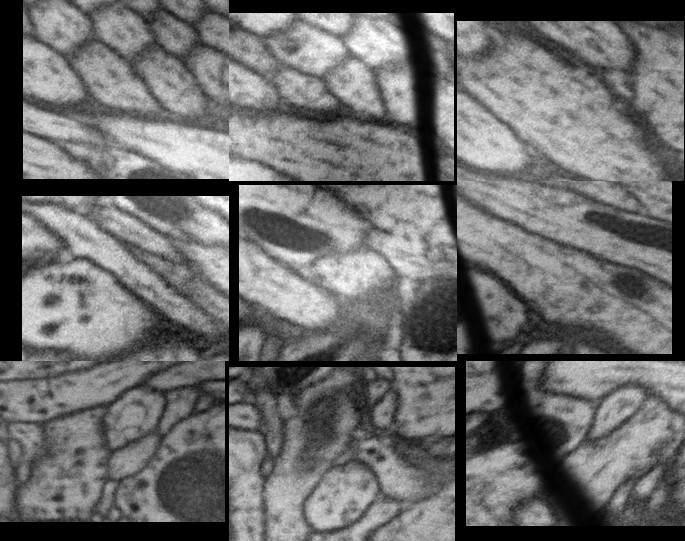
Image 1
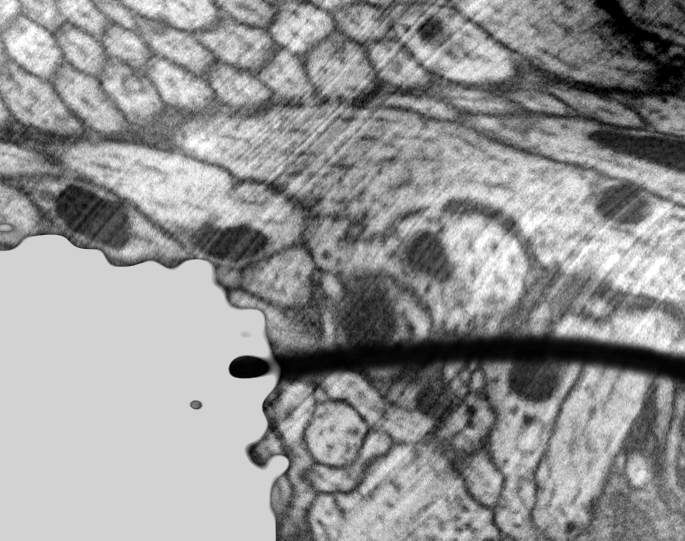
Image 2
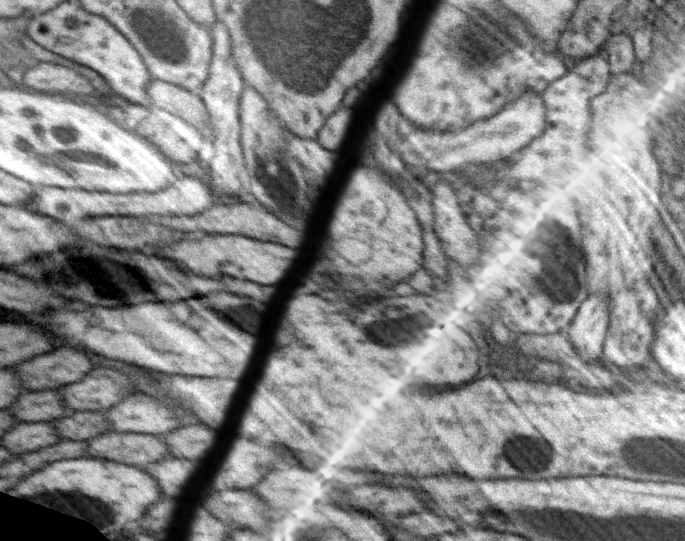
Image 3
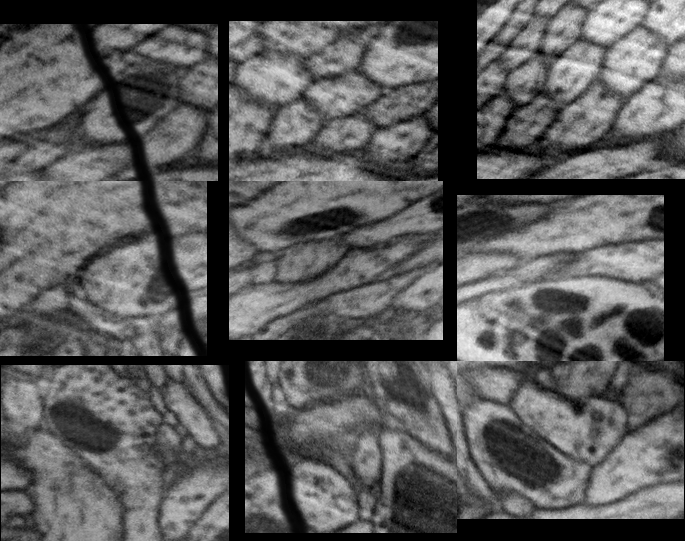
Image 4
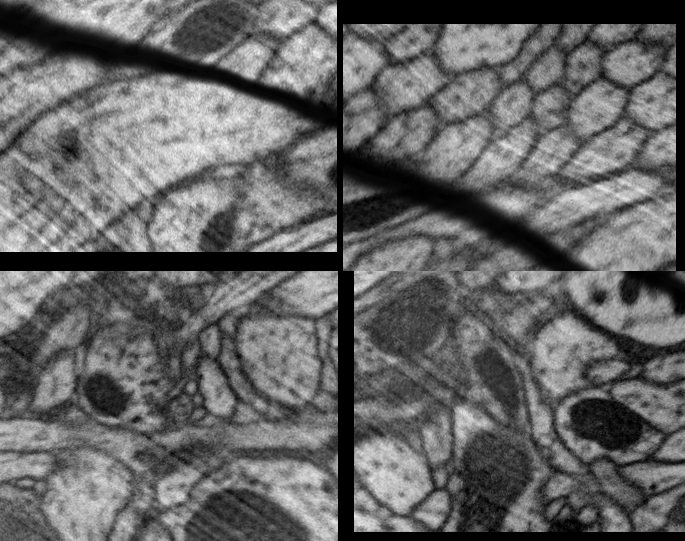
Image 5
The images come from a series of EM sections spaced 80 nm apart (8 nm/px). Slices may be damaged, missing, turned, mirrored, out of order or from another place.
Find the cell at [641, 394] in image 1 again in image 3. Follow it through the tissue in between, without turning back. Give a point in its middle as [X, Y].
[589, 329]

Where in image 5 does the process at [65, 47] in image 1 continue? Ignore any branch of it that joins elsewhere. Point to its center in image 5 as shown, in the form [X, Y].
[658, 103]

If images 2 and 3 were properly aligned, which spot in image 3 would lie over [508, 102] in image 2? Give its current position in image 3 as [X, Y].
[381, 509]

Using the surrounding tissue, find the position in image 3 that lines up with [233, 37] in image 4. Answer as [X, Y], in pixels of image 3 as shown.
[209, 525]

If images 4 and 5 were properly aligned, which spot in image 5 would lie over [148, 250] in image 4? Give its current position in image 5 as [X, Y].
[205, 191]

